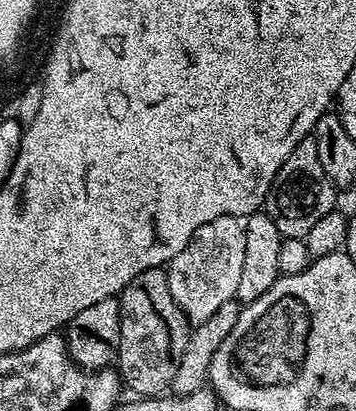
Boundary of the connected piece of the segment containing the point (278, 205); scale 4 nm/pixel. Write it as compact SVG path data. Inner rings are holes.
M309 135L300 140L298 147L286 155L282 167L278 167L278 175L272 180L262 209L270 219L274 219L274 227L278 227L281 237L304 237L310 227L322 219L322 215L337 208L336 196L336 186L330 183L330 179L326 179L326 171L322 171L315 136Z

